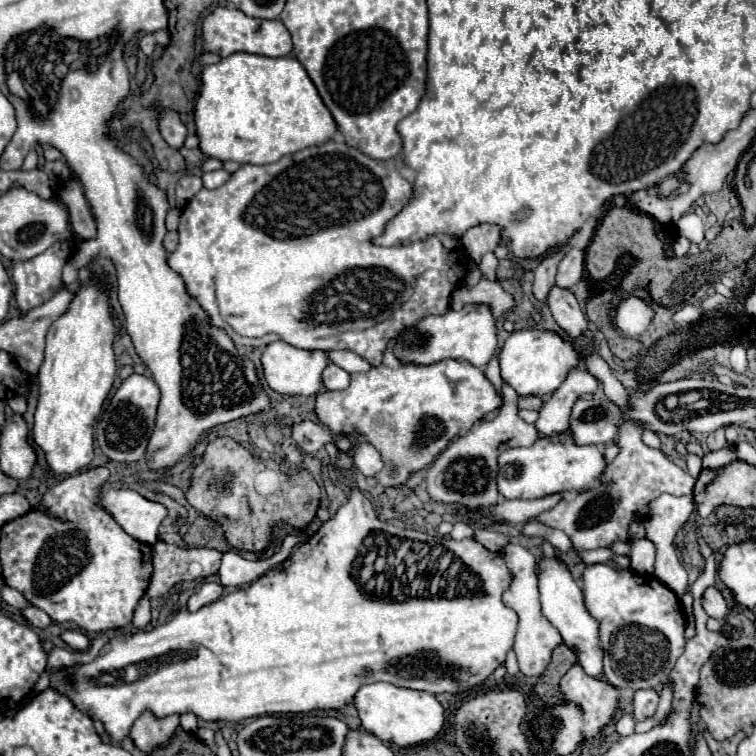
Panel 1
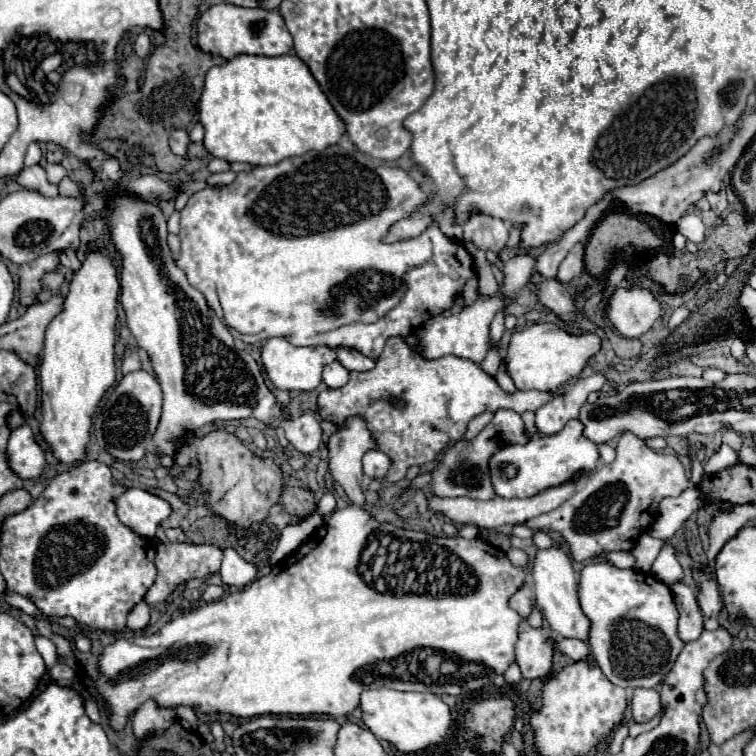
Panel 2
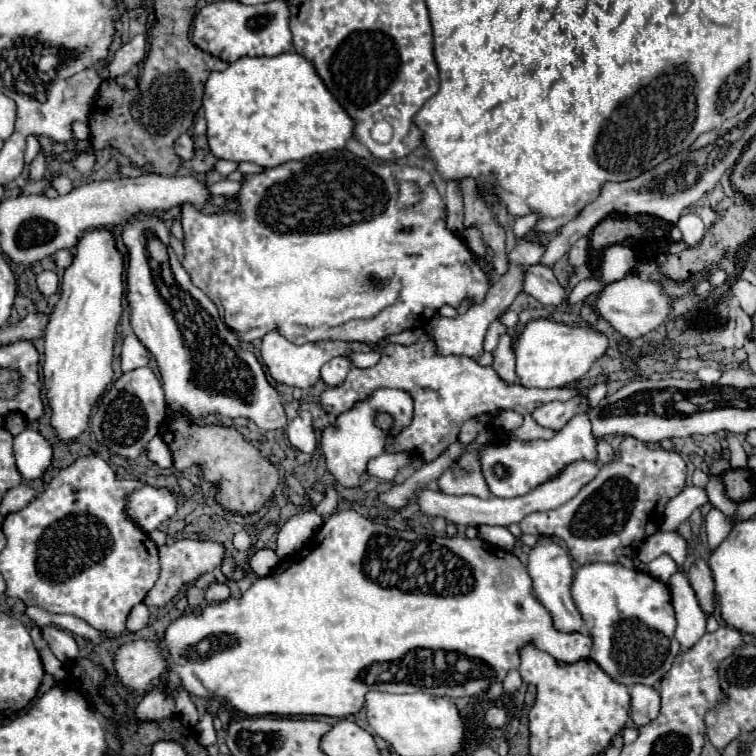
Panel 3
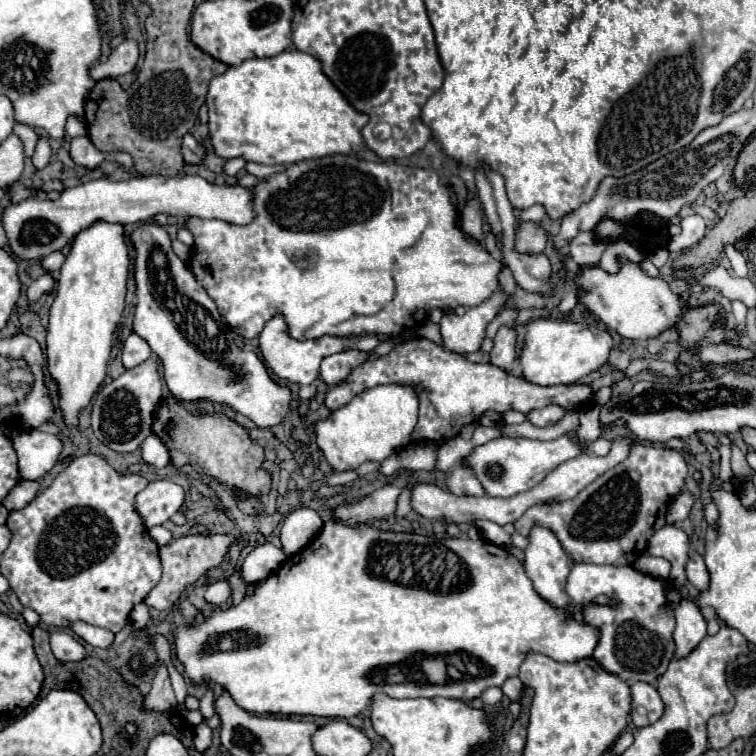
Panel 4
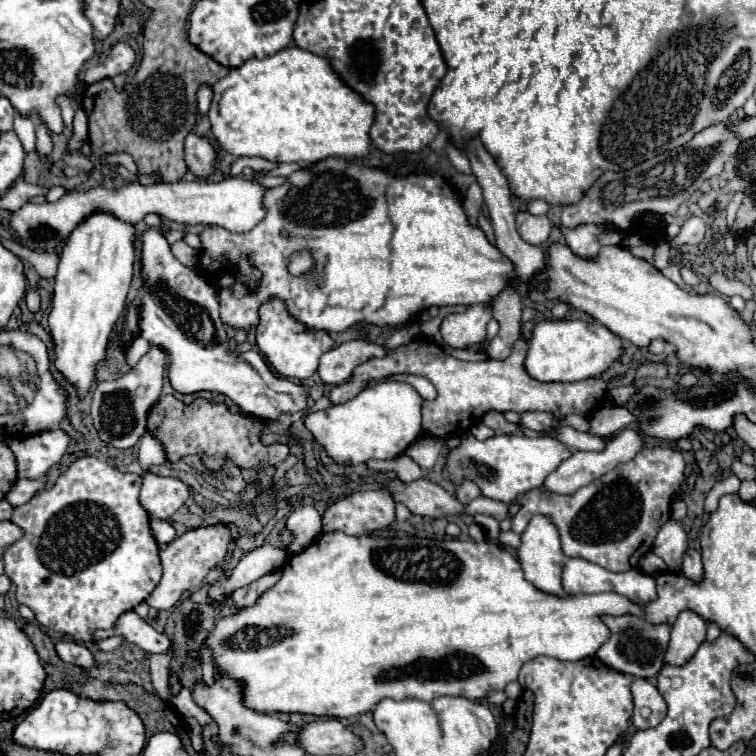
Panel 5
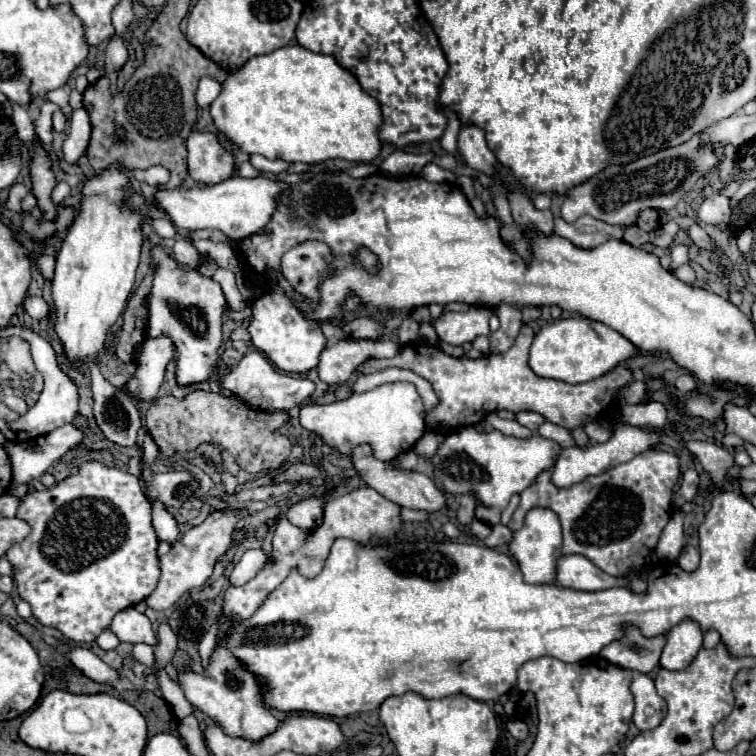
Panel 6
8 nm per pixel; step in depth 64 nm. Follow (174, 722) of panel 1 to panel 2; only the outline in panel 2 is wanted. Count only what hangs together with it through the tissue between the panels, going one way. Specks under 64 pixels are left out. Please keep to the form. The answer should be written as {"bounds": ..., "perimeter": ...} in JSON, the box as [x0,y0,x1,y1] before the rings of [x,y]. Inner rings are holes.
{"bounds":[132,700,176,740],"perimeter":[[[154,700],[144,702],[132,720],[132,728],[138,740],[146,738],[154,732],[164,732],[176,720],[176,712],[172,708],[162,708]]]}

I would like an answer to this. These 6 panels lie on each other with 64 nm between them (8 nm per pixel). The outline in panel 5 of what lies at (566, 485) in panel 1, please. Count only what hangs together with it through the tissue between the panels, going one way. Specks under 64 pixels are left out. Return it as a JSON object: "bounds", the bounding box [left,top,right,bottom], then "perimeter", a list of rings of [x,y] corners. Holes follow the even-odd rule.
{"bounds":[444,406,638,502],"perimeter":[[[600,406],[590,416],[590,434],[594,436],[612,436],[626,426],[636,426],[638,418],[624,406]],[[460,434],[460,444],[444,454],[444,472],[454,486],[470,480],[476,482],[484,498],[512,502],[518,494],[542,486],[544,478],[568,456],[570,450],[550,436],[528,438],[524,434],[496,434],[488,440],[478,440],[472,434]]]}

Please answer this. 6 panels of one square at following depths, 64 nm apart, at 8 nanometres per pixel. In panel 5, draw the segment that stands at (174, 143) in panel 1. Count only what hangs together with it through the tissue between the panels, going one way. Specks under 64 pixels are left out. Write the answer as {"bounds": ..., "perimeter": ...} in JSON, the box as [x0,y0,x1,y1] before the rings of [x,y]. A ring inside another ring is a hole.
{"bounds":[184,132,218,178],"perimeter":[[[190,132],[186,136],[184,148],[186,148],[188,170],[196,178],[208,178],[208,176],[212,176],[216,172],[218,152],[216,152],[216,148],[210,144],[210,140],[206,136],[198,136],[198,134]]]}

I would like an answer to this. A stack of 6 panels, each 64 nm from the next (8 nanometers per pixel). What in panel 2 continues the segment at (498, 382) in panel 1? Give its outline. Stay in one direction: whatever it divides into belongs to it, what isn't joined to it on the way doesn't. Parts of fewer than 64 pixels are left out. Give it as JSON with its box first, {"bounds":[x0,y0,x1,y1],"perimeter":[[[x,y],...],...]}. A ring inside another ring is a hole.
{"bounds":[483,349,502,376],"perimeter":[[[491,349],[485,359],[483,360],[483,370],[488,372],[491,376],[496,376],[496,372],[500,362],[502,361],[502,357],[497,349]]]}

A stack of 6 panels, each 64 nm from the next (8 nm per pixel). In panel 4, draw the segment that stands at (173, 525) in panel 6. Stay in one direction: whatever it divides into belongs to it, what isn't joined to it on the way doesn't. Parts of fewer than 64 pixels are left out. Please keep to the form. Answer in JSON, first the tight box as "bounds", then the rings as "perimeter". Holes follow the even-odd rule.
{"bounds":[148,526,172,546],"perimeter":[[[152,526],[148,532],[156,540],[158,546],[164,546],[164,544],[168,544],[172,540],[172,532],[168,528],[164,528],[164,526]]]}

